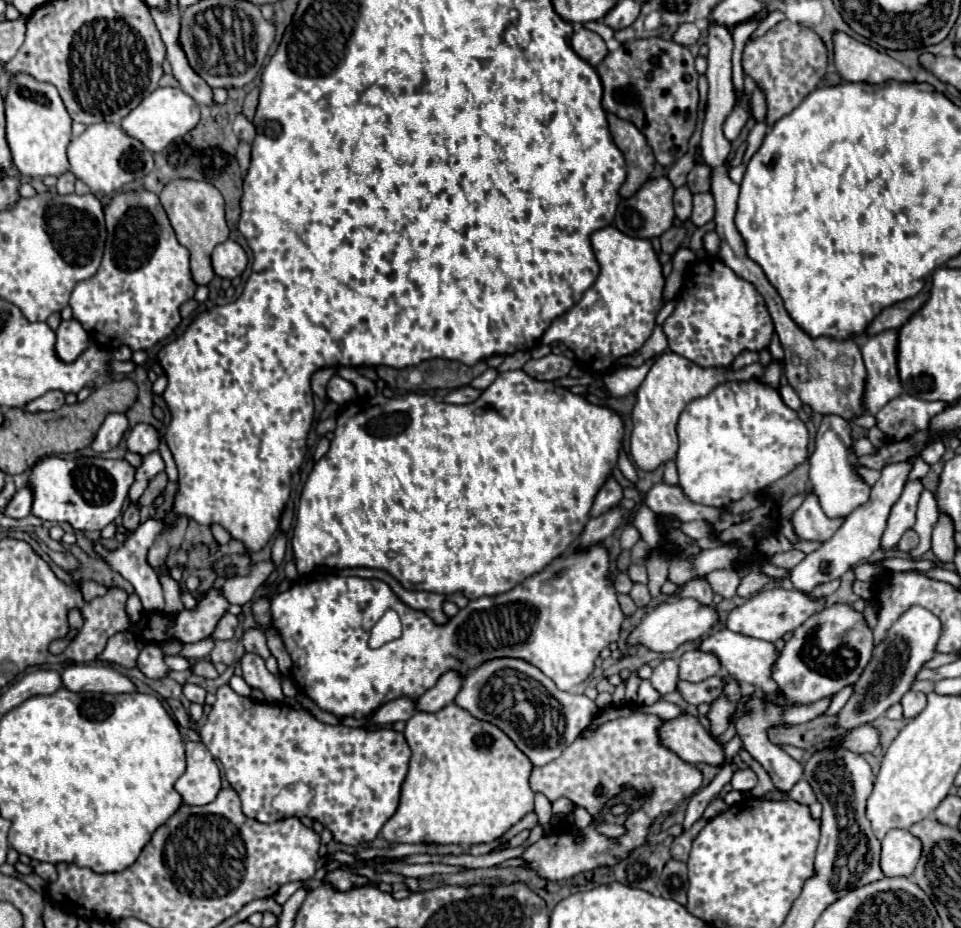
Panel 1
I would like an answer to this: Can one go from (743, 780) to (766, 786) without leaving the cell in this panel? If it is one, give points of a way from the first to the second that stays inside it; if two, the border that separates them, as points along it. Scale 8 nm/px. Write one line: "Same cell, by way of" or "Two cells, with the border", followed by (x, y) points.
Two cells, with the border (749, 768), (752, 768), (752, 771), (756, 773), (758, 778), (756, 786), (749, 792), (749, 795)

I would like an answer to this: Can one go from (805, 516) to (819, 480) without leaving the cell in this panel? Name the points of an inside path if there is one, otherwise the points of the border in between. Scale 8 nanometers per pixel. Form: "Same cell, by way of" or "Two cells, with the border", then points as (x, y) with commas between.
Two cells, with the border (811, 492), (814, 492), (817, 495), (817, 498), (820, 500), (820, 505), (824, 510), (824, 513), (829, 518), (844, 518)

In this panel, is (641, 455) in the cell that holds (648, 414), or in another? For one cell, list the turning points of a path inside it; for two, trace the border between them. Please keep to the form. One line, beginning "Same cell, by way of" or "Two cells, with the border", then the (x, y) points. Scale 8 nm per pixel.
Same cell, by way of (648, 452)

